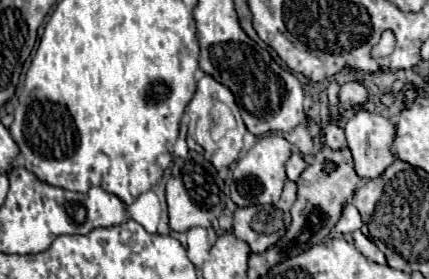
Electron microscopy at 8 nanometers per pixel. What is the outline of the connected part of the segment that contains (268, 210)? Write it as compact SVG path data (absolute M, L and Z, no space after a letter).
M287 182L277 204L237 208L233 216L233 234L245 240L253 252L265 252L291 224L291 206L297 200L297 184Z

